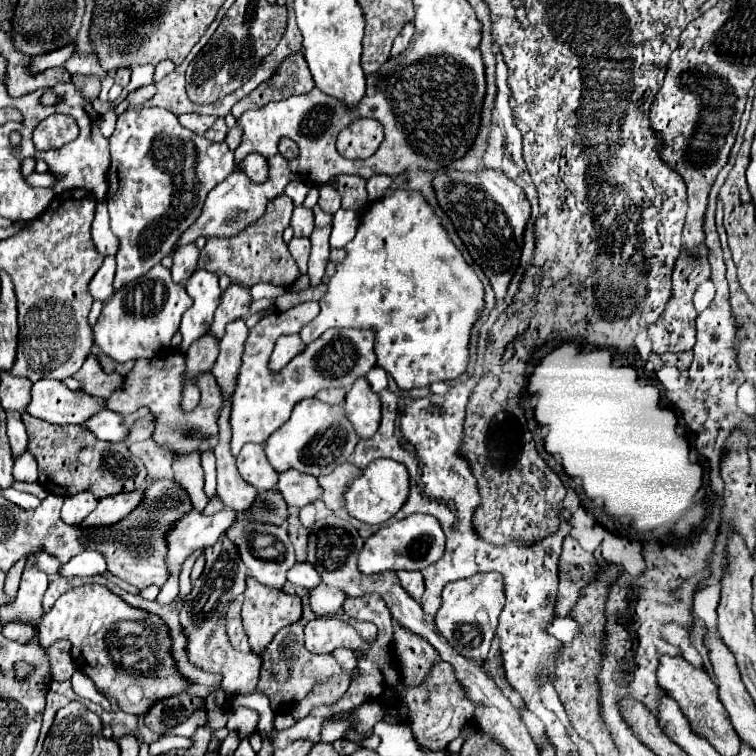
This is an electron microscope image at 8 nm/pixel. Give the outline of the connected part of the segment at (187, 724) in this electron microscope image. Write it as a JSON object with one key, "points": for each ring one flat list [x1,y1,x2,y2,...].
{"points":[[195,712,195,714,189,716,185,722,177,724,177,726,169,730,167,729,162,736,191,736,191,734,197,732,199,726,203,726,203,722,205,722,205,714]]}

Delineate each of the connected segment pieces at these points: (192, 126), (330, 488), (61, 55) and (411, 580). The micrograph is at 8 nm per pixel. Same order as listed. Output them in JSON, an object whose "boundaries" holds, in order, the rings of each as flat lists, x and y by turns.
{"boundaries":[[[181,114,179,116,181,126,189,128,195,134,205,134,205,130,215,122,215,116,199,116,199,114]],[[341,464,331,474,319,476,317,482,323,488,321,500,329,510,343,508,343,492,349,488,349,484,361,474,361,468,355,468,355,464]],[[67,44,63,48,55,48,55,52,47,52,47,54,41,54,41,56,33,56,33,58,29,58,27,70,29,70,29,74,41,74,47,68,63,66,63,62,71,58,73,50,75,50,75,46,69,46]],[[399,570,397,578,399,578,399,584,403,586,403,590,409,596,413,596,415,600,421,598,421,594,423,594,423,576,421,576,421,572,417,572,417,570]]]}

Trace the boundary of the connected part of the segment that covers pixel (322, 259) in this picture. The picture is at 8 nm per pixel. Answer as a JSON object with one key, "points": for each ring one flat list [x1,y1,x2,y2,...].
{"points":[[331,226,325,228,315,228,313,234,309,236,311,240,311,256,309,256,309,278,311,284,321,284,321,278,325,274,327,258,329,258,329,234]]}

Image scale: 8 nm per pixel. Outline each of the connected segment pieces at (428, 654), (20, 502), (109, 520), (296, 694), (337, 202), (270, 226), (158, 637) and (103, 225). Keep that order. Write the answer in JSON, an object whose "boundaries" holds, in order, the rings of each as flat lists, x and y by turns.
{"boundaries":[[[395,622,395,654,401,662,403,682,405,686,415,686,427,676,427,668,439,660,439,654,427,640,409,632,401,624]],[[13,488,3,490,3,498,15,502,15,506,19,506,19,508,23,508,23,510,33,510,33,508,37,508,37,506,41,504,41,500,39,500,37,496,25,494,25,492,17,492,17,490,13,490]],[[143,490,135,494,123,492,123,494,101,498,97,508,91,512,91,516,87,516,83,524,115,524,115,520,121,520,123,516,127,516,127,512,137,508,141,496,143,496]],[[285,582,285,586,281,588,285,594,295,594,301,598,301,606,303,606,303,616,299,622,293,622,289,624,285,630,287,634,277,634,273,642,269,642,269,646,263,650,263,654,251,650,253,654,257,654,261,658,261,678,259,678,259,688,257,692,265,694,269,698,269,704,271,704,271,710,273,714,283,714,283,712,289,712,293,708,293,704,297,704,303,696,307,696,307,692,311,690,311,686,317,682,319,678,319,666,315,664,313,658,321,658,321,656,315,656,311,654,305,644,303,644,303,628,305,624,315,618,315,614,311,612,309,604,307,604,307,590,305,588,299,588,299,586,293,586,291,582]],[[329,180,321,186,321,196,319,196,319,206,327,212,327,214,335,214,341,208,341,194,335,188,335,180]],[[285,194,277,196,275,200,271,200,271,204,267,204,265,214,257,222,241,230,237,236,209,238,205,248,201,250,199,268,215,272,217,276,227,274,231,282,241,282,247,286,253,286,257,282,273,282,277,286,287,286,287,284,291,286,301,276,295,260,291,258,287,250,287,244,281,238,283,230,289,226,291,212,293,212,293,202]],[[85,584,65,592,39,624,39,640,67,638,73,644,73,660,97,686,101,694,113,698,119,710,141,716,147,714,159,696,175,696,189,682,183,680,169,654,169,634,161,618,131,608,119,596,99,584]],[[97,200,96,212,91,228,95,248,103,256,115,256,119,250,119,240,113,236,106,200]]]}

